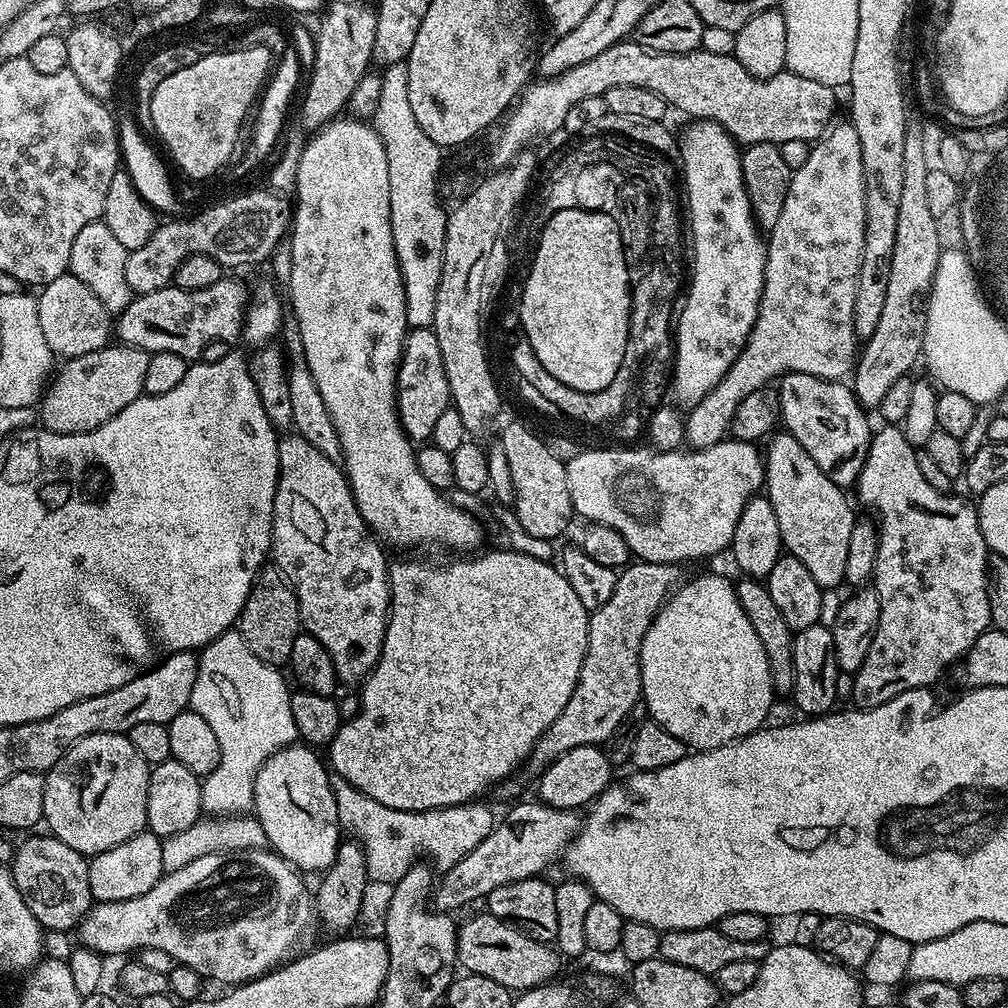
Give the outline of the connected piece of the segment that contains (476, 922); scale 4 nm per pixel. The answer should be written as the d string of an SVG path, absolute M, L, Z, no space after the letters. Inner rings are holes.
M481 914L472 916L465 924L459 925L456 933L456 955L458 964L465 973L473 972L482 978L494 978L514 994L536 988L557 979L562 957L552 944L543 944L514 926L498 918Z

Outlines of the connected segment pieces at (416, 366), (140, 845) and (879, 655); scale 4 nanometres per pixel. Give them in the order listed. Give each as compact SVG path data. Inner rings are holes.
M431 328L411 329L404 338L404 353L400 356L396 379L396 409L408 439L431 441L438 417L451 404L450 382L446 382L446 366L442 366L442 350L435 332Z
M145 830L91 857L88 860L88 877L93 901L102 904L126 902L126 898L138 898L138 894L146 894L146 890L152 889L165 874L162 866L163 845L161 837Z
M880 426L873 431L870 450L866 454L866 462L862 466L862 474L856 480L854 492L857 492L864 500L873 500L876 508L880 511L878 515L878 527L880 529L880 545L876 555L876 571L874 573L874 587L880 599L880 621L878 630L874 634L874 646L870 646L870 654L866 654L866 662L851 677L852 700L857 709L873 708L882 706L882 702L890 702L890 698L898 698L898 694L906 694L906 690L915 688L928 688L932 683L951 666L959 661L974 646L974 642L980 635L989 631L992 622L992 611L990 610L990 598L988 597L988 544L982 538L980 529L980 514L975 503L967 504L960 496L952 496L951 491L940 491L930 486L918 467L915 447L906 440L900 426Z

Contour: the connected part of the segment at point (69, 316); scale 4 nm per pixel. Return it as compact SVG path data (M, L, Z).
M71 274L54 278L54 282L43 285L38 296L38 319L42 326L42 335L53 357L71 358L90 354L99 348L107 348L114 332L110 313L94 298L86 282L78 282Z

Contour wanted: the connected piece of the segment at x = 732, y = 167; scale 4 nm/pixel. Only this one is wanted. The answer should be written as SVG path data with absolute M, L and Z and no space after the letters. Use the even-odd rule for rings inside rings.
M693 119L689 124L692 125L678 136L678 160L682 165L682 192L687 199L690 214L690 279L674 324L676 396L685 406L694 405L706 398L706 394L710 394L710 390L718 386L726 370L730 370L730 366L746 346L762 298L766 251L766 240L752 214L752 203L748 197L746 182L742 178L741 145L736 143L736 139L727 130L718 126L718 122Z

